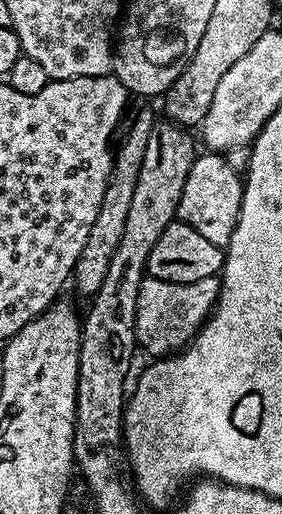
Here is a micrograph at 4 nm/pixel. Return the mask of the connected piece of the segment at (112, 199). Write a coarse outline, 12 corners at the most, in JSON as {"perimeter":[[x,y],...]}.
{"perimeter":[[145,109],[113,153],[113,170],[73,268],[86,295],[103,287],[155,114]]}

